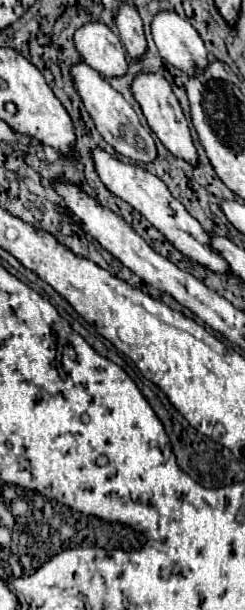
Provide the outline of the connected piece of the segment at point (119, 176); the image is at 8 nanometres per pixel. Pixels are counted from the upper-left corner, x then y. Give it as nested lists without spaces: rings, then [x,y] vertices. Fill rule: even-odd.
[[[93,148],[91,158],[95,164],[95,172],[99,174],[101,182],[107,186],[107,190],[111,190],[115,196],[125,200],[127,204],[131,204],[137,212],[141,212],[161,234],[165,234],[165,238],[179,252],[183,252],[189,260],[211,268],[213,272],[227,272],[229,270],[229,266],[225,266],[225,260],[209,246],[209,234],[205,232],[205,228],[185,210],[185,206],[181,206],[181,202],[177,202],[171,196],[171,192],[167,190],[163,180],[159,180],[155,174],[151,174],[139,166],[131,166],[131,164],[117,160],[109,152],[105,152],[103,148]]]

